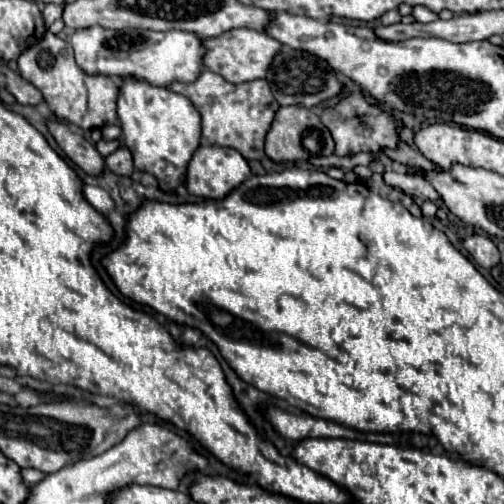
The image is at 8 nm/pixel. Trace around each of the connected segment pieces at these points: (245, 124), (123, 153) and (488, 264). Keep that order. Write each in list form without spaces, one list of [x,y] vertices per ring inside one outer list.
[[[204,70],[196,82],[182,84],[172,82],[170,90],[186,96],[202,116],[202,136],[208,144],[230,146],[238,150],[246,160],[264,158],[266,132],[274,120],[278,104],[266,80],[252,80],[242,84],[226,82],[220,74]]]
[[[118,148],[116,152],[112,152],[106,158],[106,166],[120,176],[130,176],[134,172],[134,162],[132,162],[132,154],[126,148]]]
[[[482,234],[468,236],[464,240],[464,248],[482,268],[492,268],[500,262],[500,252],[488,236],[482,236]]]

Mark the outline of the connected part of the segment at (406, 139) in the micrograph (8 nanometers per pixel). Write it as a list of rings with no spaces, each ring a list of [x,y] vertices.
[[[402,128],[402,142],[400,148],[396,150],[384,150],[384,154],[394,160],[400,162],[404,166],[410,166],[414,170],[422,170],[422,172],[430,172],[430,170],[442,170],[440,166],[436,166],[434,162],[430,162],[414,144],[414,132],[410,128]]]

